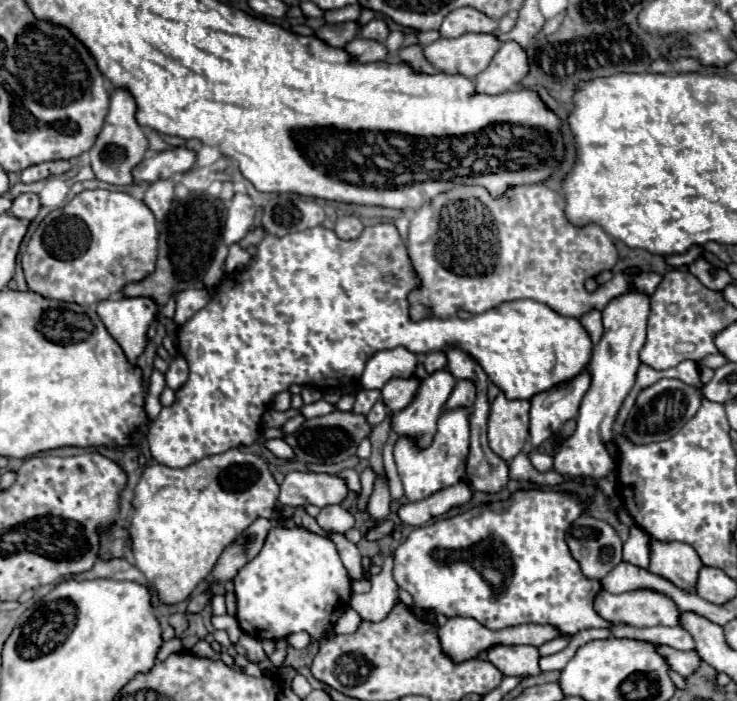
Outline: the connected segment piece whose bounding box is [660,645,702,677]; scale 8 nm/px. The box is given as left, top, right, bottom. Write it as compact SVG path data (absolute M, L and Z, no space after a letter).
M660 645L660 653L664 653L664 657L668 657L668 663L672 665L672 669L684 677L696 673L700 669L700 655L696 651L676 651L668 645Z

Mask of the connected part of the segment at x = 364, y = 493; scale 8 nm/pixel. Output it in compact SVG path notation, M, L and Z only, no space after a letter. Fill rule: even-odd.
M364 469L360 473L360 481L362 481L362 491L360 491L360 499L358 499L358 507L364 509L368 503L368 497L372 493L372 485L374 485L374 471L372 469Z

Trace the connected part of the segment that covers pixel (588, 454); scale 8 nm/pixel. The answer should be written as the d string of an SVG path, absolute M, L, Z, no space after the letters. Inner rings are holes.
M630 287L624 295L614 297L606 309L604 317L604 335L600 343L594 347L592 361L588 365L590 373L590 389L582 399L578 427L574 435L560 447L560 453L554 457L554 471L562 475L588 475L588 477L606 477L614 467L612 457L606 453L604 443L612 439L612 423L614 417L630 393L636 369L640 367L638 353L646 341L646 325L650 317L650 297L634 287Z

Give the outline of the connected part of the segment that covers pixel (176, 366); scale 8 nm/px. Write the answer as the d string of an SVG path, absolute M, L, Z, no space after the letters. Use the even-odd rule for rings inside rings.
M176 356L170 359L169 369L165 372L166 385L177 390L188 379L189 368L183 356Z

